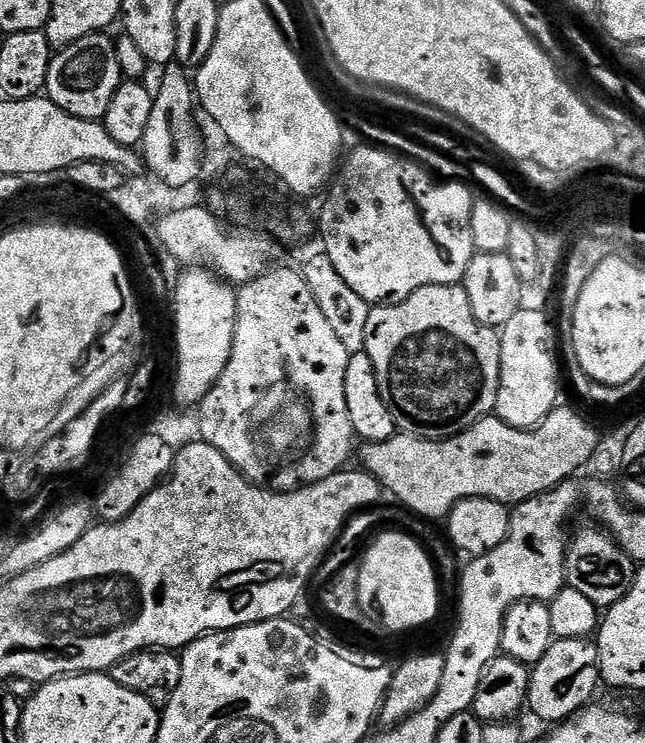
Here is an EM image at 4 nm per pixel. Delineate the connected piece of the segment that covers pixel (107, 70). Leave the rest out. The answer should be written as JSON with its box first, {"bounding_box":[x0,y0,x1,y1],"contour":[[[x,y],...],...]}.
{"bounding_box":[46,34,122,122],"contour":[[[97,34],[78,38],[78,42],[59,49],[53,55],[48,71],[46,96],[62,110],[66,110],[66,114],[100,122],[103,121],[121,83],[122,73],[118,66],[118,54],[113,37],[108,37],[108,34]]]}

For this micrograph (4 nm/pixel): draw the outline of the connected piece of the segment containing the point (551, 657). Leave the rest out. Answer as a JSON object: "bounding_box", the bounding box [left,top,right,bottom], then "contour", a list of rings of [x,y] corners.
{"bounding_box":[527,639,601,722],"contour":[[[553,639],[550,650],[531,669],[528,678],[527,711],[532,711],[540,720],[564,722],[575,717],[596,692],[601,683],[600,655],[591,639]]]}

